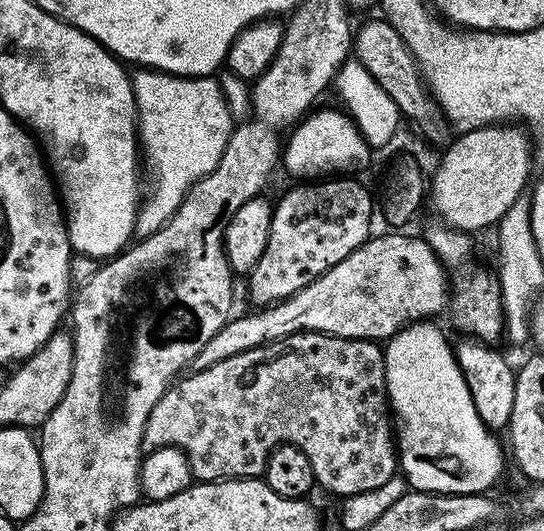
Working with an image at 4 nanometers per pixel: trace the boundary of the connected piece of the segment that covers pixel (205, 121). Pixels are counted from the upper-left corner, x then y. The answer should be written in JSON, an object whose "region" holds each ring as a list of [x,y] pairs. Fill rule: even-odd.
{"region":[[[139,69],[131,80],[139,120],[139,143],[155,183],[138,206],[134,232],[142,238],[161,229],[181,205],[190,186],[217,169],[234,131],[235,119],[228,99],[212,76],[179,77]]]}

